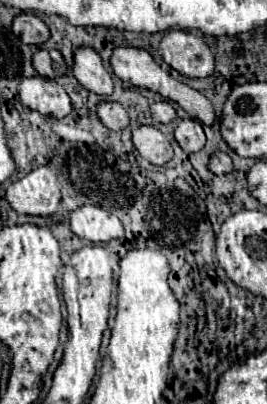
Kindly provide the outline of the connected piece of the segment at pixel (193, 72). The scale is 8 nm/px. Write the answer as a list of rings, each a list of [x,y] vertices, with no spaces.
[[[166,31],[158,53],[172,69],[186,77],[208,77],[214,71],[214,55],[210,47],[202,37],[190,31]]]

